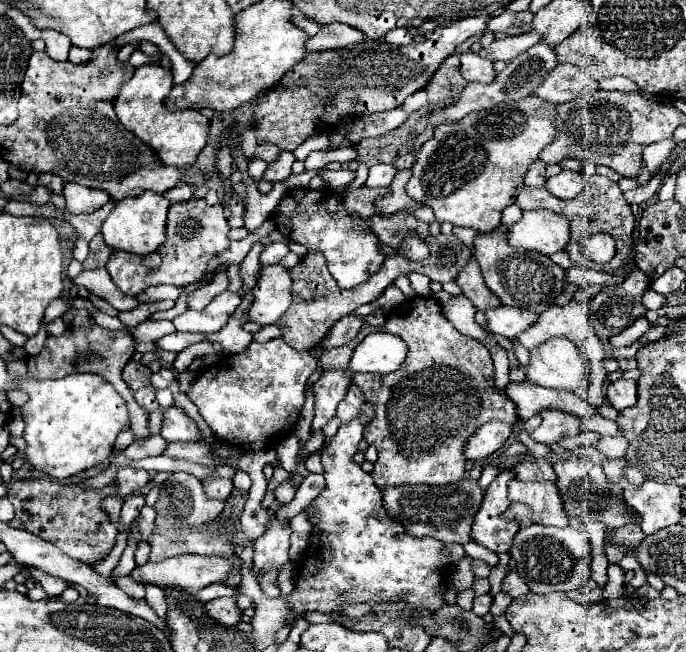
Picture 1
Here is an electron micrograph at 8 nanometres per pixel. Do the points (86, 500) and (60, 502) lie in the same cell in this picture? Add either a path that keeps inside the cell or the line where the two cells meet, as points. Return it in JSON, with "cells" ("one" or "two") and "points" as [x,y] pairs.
{"cells":"one","points":[[79,501]]}

